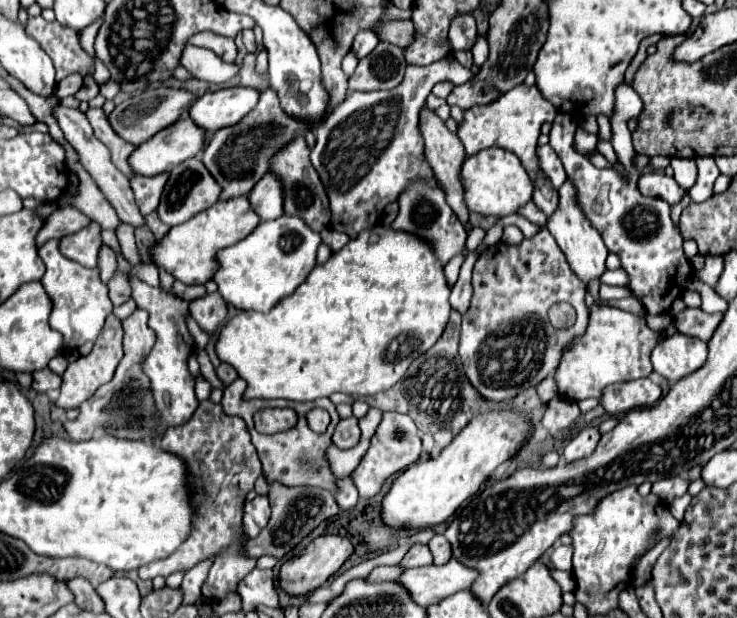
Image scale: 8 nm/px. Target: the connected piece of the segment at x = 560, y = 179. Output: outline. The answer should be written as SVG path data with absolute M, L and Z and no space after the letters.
M546 144L546 146L538 148L538 156L540 156L540 166L542 166L544 174L550 178L554 188L562 186L566 182L566 172L564 172L564 164L558 158L558 154Z

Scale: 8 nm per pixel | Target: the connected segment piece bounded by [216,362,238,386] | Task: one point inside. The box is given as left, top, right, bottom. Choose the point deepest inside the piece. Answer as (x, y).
(225, 373)

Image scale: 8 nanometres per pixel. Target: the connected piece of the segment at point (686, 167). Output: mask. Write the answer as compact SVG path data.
M672 158L670 166L674 168L674 180L678 180L680 186L690 190L692 184L696 182L696 162L684 158Z

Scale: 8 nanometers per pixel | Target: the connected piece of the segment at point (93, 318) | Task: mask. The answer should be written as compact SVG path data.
M58 240L46 242L38 250L42 262L46 264L46 274L42 276L42 286L52 300L50 326L64 336L62 348L76 350L88 340L96 340L106 316L112 312L112 302L108 298L108 288L98 276L98 268L84 268L74 260L68 260L58 250Z

